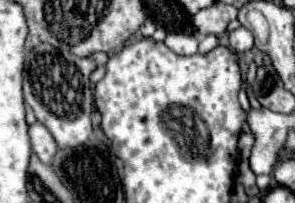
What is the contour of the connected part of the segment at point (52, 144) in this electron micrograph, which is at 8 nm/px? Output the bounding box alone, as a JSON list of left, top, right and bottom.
[29,122,57,164]

